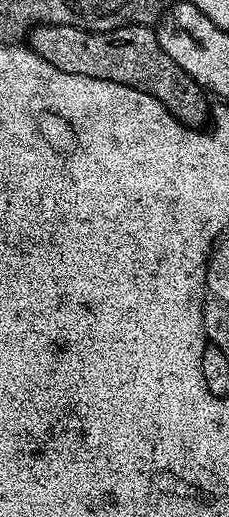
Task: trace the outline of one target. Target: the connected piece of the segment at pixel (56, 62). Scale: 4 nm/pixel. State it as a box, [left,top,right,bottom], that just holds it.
[28,24,212,128]

